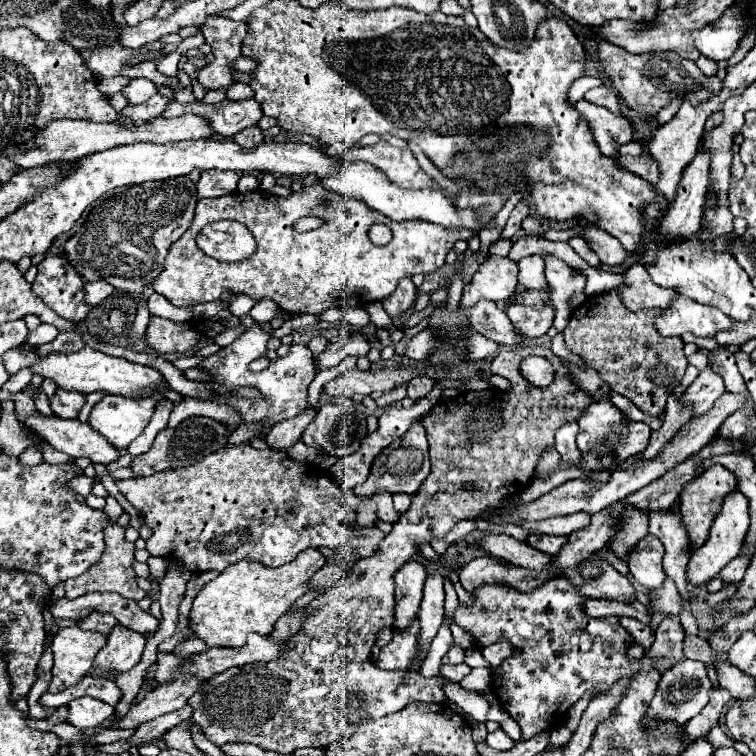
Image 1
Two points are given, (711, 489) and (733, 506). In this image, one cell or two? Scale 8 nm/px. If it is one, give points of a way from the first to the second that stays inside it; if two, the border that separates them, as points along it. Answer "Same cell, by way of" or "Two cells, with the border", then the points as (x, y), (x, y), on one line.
Two cells, with the border (690, 550), (700, 548), (705, 544), (710, 534), (712, 521), (715, 521), (715, 518), (719, 515), (724, 499), (731, 492), (738, 489)

